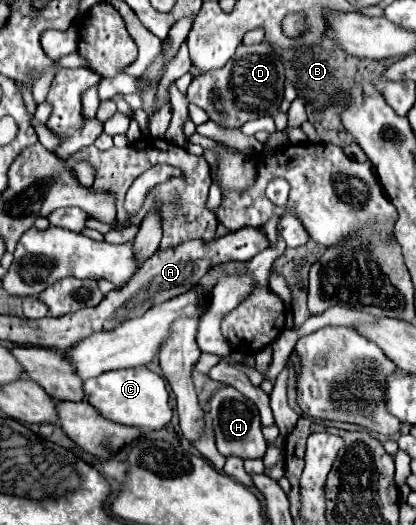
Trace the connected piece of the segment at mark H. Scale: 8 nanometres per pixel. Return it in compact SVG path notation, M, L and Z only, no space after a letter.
M224 385L212 395L212 399L210 399L210 421L212 421L214 435L216 435L216 445L218 445L222 455L226 455L226 457L236 455L242 459L264 457L266 441L262 437L262 425L260 425L258 409L250 399L246 399L234 387Z

